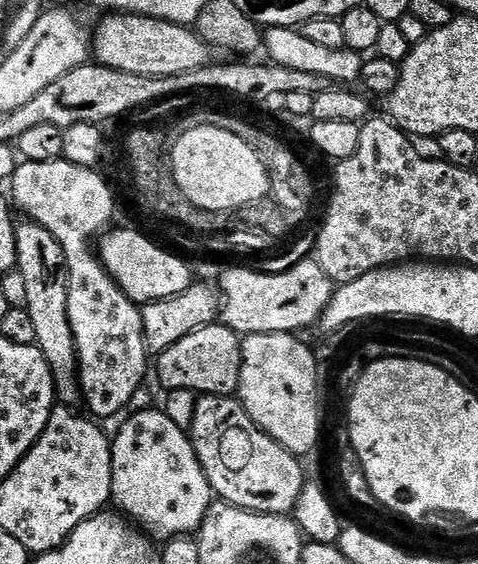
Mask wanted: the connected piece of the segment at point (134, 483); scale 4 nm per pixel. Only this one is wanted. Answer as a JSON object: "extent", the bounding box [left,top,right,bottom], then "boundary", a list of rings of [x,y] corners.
{"extent":[111,410,214,544],"boundary":[[[140,410],[137,414],[129,413],[124,423],[120,426],[116,438],[111,439],[112,443],[112,502],[115,509],[119,511],[125,519],[131,520],[145,535],[150,536],[151,541],[156,544],[167,544],[174,538],[186,538],[195,535],[199,531],[200,525],[206,520],[206,512],[211,508],[214,495],[210,480],[206,480],[206,472],[198,460],[198,456],[192,447],[192,440],[187,429],[184,430],[168,414],[163,414],[160,410]]]}

